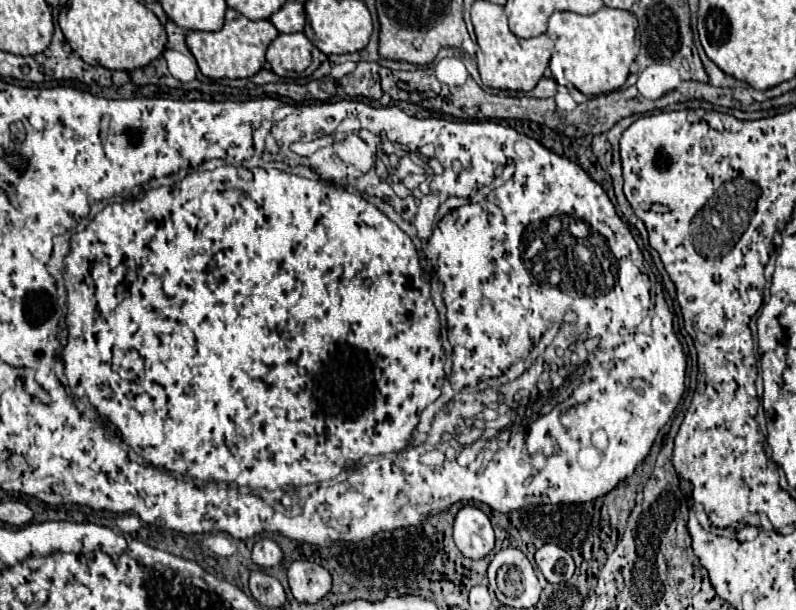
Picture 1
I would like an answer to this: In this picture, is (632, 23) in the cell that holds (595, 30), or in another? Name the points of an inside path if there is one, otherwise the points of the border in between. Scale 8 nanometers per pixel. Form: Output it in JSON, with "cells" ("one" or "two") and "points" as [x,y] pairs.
{"cells":"one","points":[[604,37],[628,20]]}

